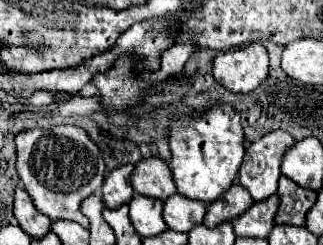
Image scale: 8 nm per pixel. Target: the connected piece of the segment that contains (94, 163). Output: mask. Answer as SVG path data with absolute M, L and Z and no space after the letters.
M74 125L30 129L16 135L16 149L16 169L36 209L52 221L70 219L88 229L88 217L82 215L80 203L96 193L104 181L104 161L88 133Z

